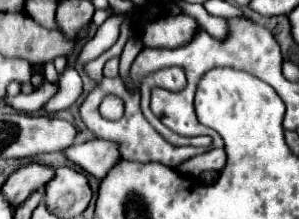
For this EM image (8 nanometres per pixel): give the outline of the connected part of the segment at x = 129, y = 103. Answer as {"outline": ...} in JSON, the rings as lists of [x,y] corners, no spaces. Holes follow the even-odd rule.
{"outline":[[[120,77],[116,79],[102,79],[100,85],[96,85],[96,89],[86,97],[86,101],[82,103],[80,107],[80,115],[82,115],[82,121],[86,123],[86,127],[96,135],[96,137],[102,137],[102,139],[110,139],[110,141],[116,141],[120,143],[120,151],[122,151],[122,157],[128,159],[128,161],[156,161],[156,163],[164,163],[172,169],[176,169],[180,163],[188,161],[190,157],[194,155],[200,155],[204,153],[206,149],[200,149],[200,147],[174,147],[170,145],[156,129],[150,127],[150,123],[144,119],[142,111],[140,111],[140,99],[138,99],[138,91],[128,91],[124,89],[124,83],[120,81]],[[100,95],[116,95],[124,101],[124,115],[122,119],[118,121],[108,121],[100,115],[98,107],[100,107]]]}

